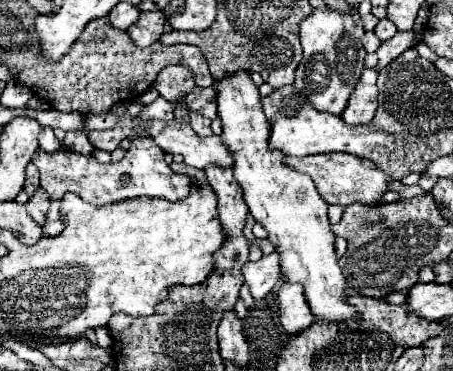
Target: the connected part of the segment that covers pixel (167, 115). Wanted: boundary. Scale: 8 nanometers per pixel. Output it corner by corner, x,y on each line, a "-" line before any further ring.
158,97
156,101
150,103
150,105
146,105
144,109
142,109
142,113
138,115
140,119
142,119
142,127
140,128
139,133
145,133
146,123
149,120
153,119
162,119
162,121
172,121
175,119
174,116
174,107
172,107
172,103
168,103
164,97

